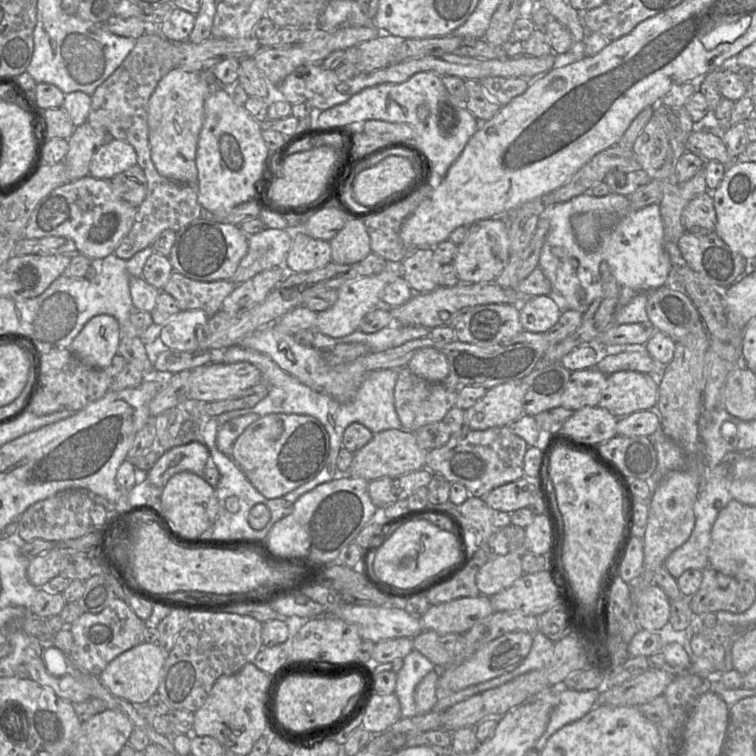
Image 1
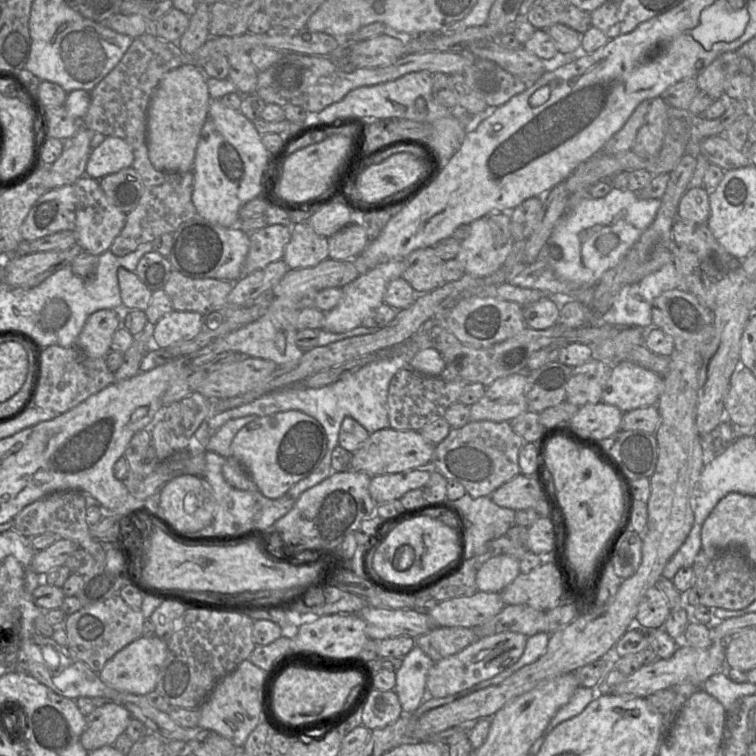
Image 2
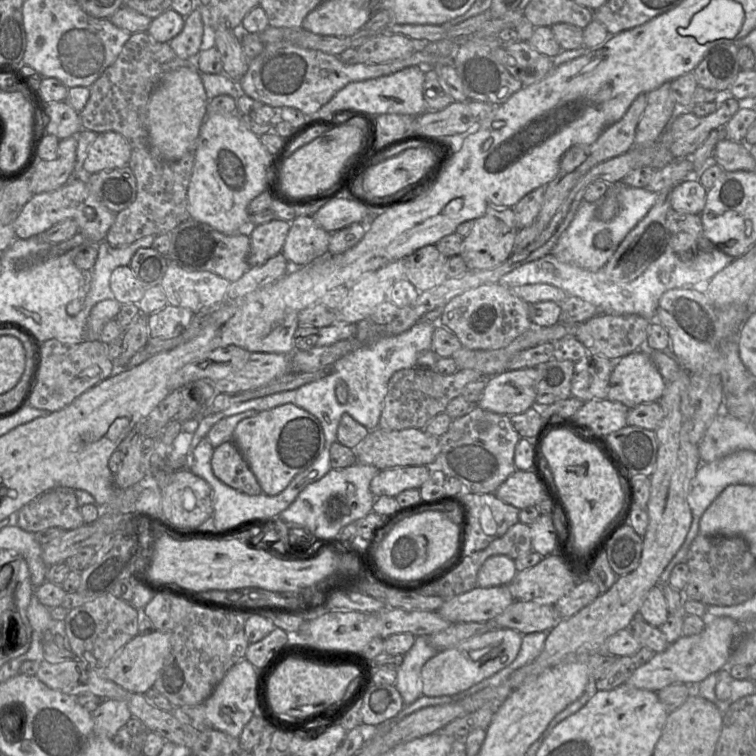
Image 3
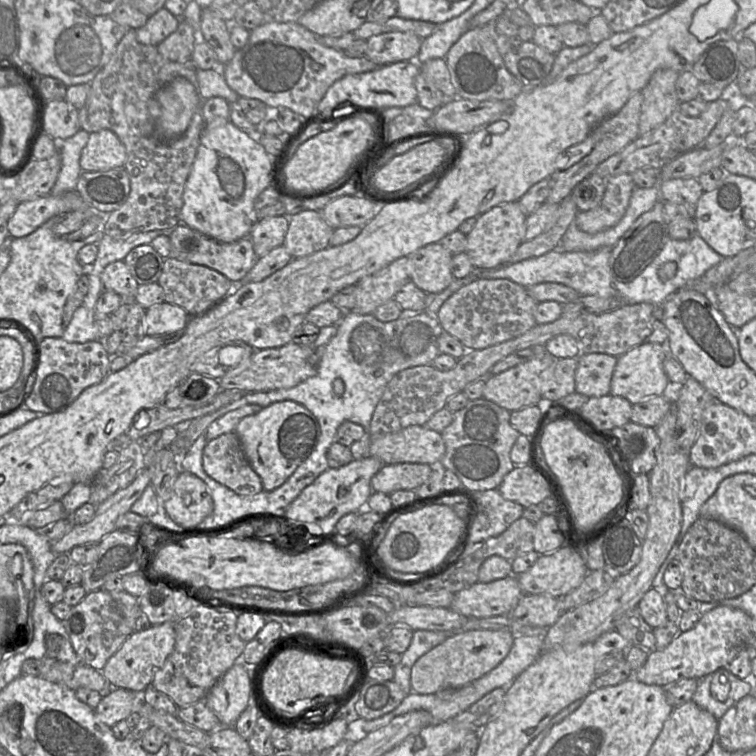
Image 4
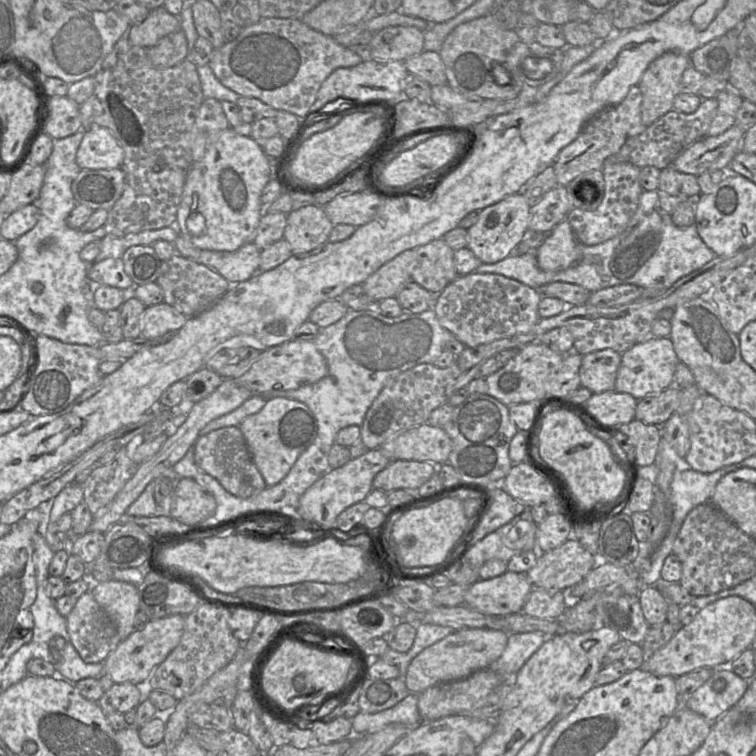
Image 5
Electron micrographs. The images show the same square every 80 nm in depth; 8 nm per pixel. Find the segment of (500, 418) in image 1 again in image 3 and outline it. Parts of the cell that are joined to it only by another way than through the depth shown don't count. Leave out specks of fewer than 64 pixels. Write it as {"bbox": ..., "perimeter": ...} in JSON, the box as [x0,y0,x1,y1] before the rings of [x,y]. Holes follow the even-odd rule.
{"bbox":[477,367,538,416],"perimeter":[[[536,367],[506,370],[486,378],[486,387],[477,405],[485,410],[512,416],[535,406],[538,370]]]}

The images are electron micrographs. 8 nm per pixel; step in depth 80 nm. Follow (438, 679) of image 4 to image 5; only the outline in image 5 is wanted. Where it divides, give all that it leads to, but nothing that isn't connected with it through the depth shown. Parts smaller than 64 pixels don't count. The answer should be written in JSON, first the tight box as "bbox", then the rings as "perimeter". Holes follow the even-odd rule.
{"bbox":[405,628,508,693],"perimeter":[[[463,628],[422,650],[409,664],[405,684],[410,693],[421,693],[437,684],[464,679],[488,668],[503,653],[508,635],[504,630]]]}

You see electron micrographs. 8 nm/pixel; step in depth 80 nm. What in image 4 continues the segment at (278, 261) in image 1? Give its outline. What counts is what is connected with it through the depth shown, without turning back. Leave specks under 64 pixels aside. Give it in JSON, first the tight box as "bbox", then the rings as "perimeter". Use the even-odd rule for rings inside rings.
{"bbox":[249,215,289,257],"perimeter":[[[286,215],[259,219],[249,234],[256,256],[263,257],[283,245],[288,227],[289,217]]]}

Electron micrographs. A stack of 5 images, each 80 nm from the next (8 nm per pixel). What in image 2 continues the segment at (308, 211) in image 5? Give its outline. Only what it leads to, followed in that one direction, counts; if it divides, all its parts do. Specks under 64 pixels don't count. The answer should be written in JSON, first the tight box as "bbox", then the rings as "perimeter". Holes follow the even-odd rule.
{"bbox":[283,222,329,269],"perimeter":[[[307,222],[293,224],[283,260],[289,269],[309,268],[329,258],[328,239],[318,235]]]}

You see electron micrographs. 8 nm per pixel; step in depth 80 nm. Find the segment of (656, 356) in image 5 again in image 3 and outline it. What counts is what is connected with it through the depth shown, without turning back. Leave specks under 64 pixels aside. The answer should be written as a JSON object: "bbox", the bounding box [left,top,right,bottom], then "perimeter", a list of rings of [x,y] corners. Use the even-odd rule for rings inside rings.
{"bbox":[608,349,667,409],"perimeter":[[[641,349],[615,362],[608,399],[632,409],[643,403],[659,401],[666,386],[667,382],[653,363],[650,351]]]}

